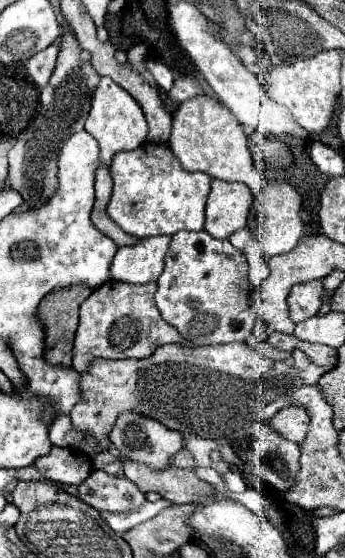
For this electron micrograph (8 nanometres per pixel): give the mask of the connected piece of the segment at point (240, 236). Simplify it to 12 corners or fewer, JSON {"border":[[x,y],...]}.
{"border":[[236,231],[230,237],[236,249],[246,251],[246,241],[250,241],[252,231]]}

